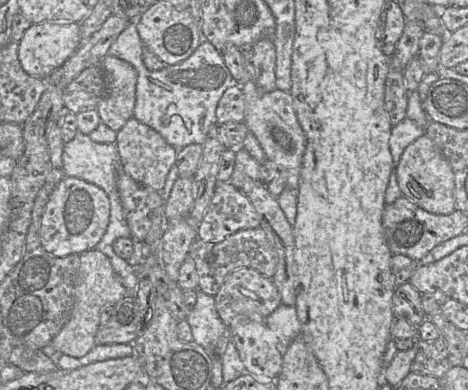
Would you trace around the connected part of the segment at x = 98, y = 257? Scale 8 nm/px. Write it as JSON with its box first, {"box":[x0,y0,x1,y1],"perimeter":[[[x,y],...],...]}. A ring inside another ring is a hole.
{"box":[51,248,129,358],"perimeter":[[[96,248],[82,252],[80,264],[74,286],[74,307],[67,323],[52,339],[51,344],[62,355],[81,358],[89,353],[96,345],[95,335],[100,327],[100,312],[107,304],[115,304],[129,293],[127,292],[121,277],[114,271],[110,259]]]}

